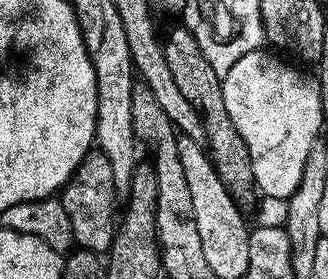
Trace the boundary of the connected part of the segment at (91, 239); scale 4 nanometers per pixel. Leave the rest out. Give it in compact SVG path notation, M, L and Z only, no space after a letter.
M99 149L89 151L62 188L62 200L70 219L70 229L73 230L75 242L83 250L104 253L111 248L114 238L112 206L115 205L116 198L118 192L114 185L114 169L110 169L110 161L106 161Z

